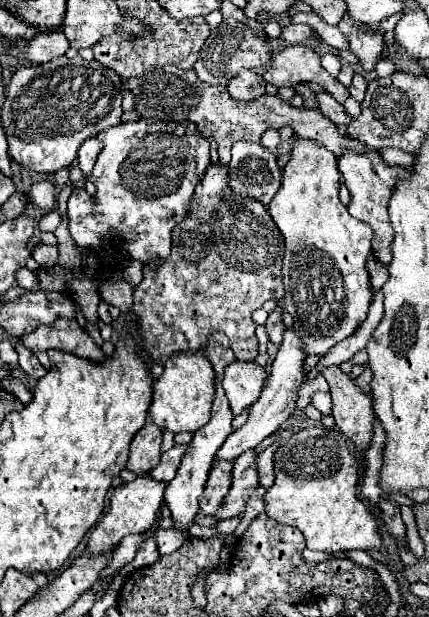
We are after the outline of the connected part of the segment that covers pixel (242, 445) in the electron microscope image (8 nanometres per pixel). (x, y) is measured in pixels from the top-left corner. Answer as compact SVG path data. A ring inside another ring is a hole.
M292 328L286 330L284 332L284 340L282 340L282 344L278 348L278 354L276 354L276 358L272 362L270 376L266 380L264 392L250 406L250 416L248 416L246 424L242 428L230 432L230 436L226 438L226 444L220 448L220 454L216 454L216 458L222 458L222 460L234 460L234 458L238 458L246 450L256 448L264 438L268 438L270 434L274 434L284 420L290 418L290 414L294 410L294 404L296 404L296 392L298 392L300 384L306 380L306 376L302 372L304 358L306 356L300 350L300 338L296 336L296 332L292 332Z

